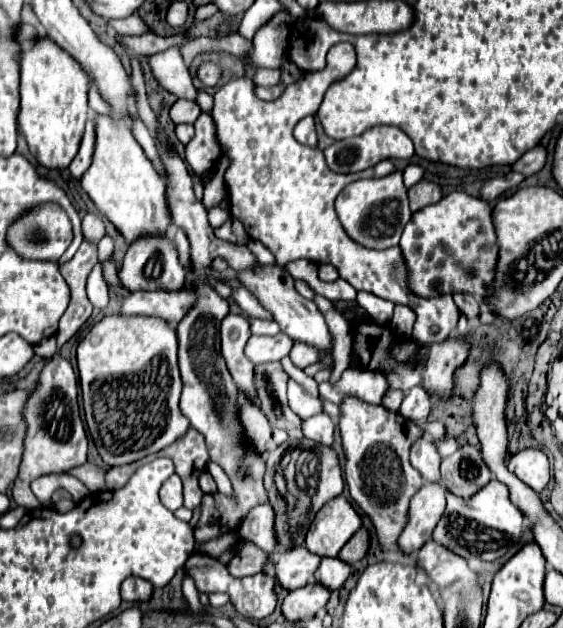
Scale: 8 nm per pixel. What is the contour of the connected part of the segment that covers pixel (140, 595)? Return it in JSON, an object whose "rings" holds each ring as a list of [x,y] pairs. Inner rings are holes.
{"rings":[[[129,577],[123,581],[121,585],[121,597],[129,603],[141,603],[141,601],[149,601],[153,597],[153,585],[145,579],[137,579],[137,577]]]}

